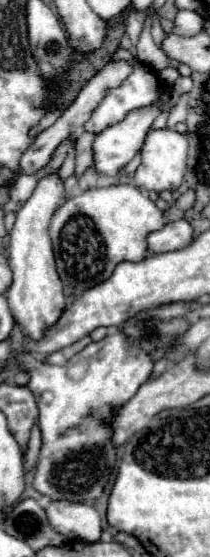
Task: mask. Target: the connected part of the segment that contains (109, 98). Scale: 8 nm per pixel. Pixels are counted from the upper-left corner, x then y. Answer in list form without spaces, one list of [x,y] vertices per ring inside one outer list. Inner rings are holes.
[[[119,46],[117,52],[111,56],[111,60],[115,60],[115,62],[117,62],[117,60],[131,62],[131,64],[133,64],[133,72],[131,72],[117,88],[109,88],[109,90],[107,90],[105,98],[97,104],[97,108],[95,108],[93,114],[91,114],[91,118],[83,124],[83,128],[85,128],[87,132],[95,132],[95,134],[97,134],[97,132],[105,130],[105,126],[113,126],[113,124],[121,122],[129,112],[157,104],[159,96],[165,92],[165,84],[163,84],[161,78],[155,74],[155,70],[149,68],[149,66],[145,66],[145,64],[141,64],[141,62],[137,62],[135,54],[131,54],[129,50],[125,50],[125,48]]]

